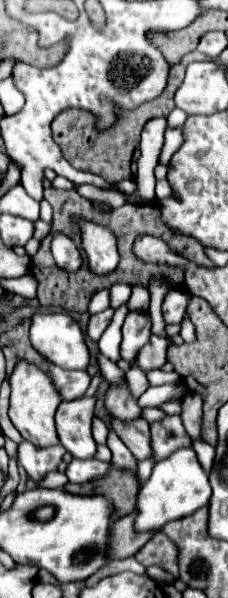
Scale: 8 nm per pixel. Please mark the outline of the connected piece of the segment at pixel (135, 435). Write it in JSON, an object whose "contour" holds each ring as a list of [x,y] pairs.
{"contour":[[[112,417],[110,425],[112,429],[116,429],[116,433],[122,437],[126,447],[134,453],[134,457],[138,457],[138,461],[150,459],[154,455],[152,441],[150,441],[150,425],[142,417],[134,421],[134,425],[122,425],[122,421]]]}

